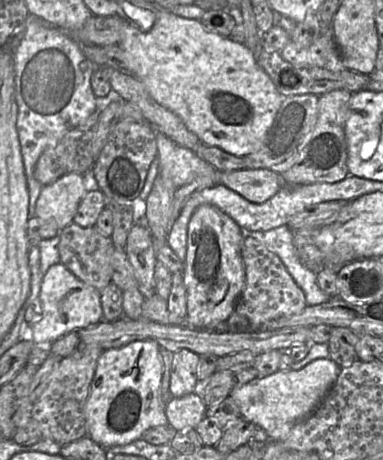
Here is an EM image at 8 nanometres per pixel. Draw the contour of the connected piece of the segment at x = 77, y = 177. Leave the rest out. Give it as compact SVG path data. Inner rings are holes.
M82 174L64 175L42 187L34 216L46 222L55 222L61 231L73 223L74 215L86 193L86 181Z

